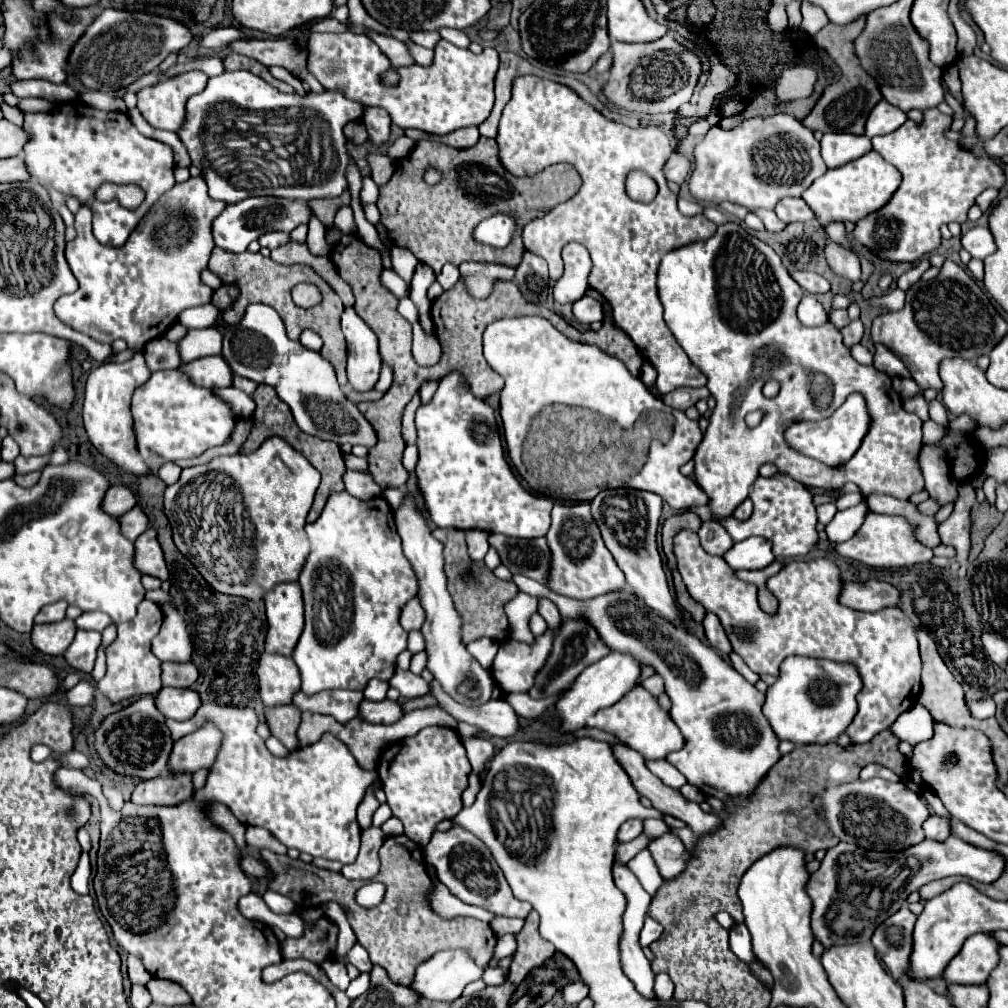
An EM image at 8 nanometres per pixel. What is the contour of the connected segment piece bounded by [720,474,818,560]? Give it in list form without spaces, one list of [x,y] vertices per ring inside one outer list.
[[[776,474],[774,478],[758,478],[752,486],[750,500],[754,502],[754,512],[748,520],[740,522],[734,516],[722,518],[722,526],[734,538],[734,542],[746,540],[750,536],[764,536],[774,544],[776,558],[796,558],[806,556],[818,542],[816,534],[816,508],[810,492],[786,474]]]

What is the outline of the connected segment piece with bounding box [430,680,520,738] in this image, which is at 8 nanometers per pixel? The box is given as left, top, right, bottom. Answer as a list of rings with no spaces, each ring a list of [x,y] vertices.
[[[432,680],[430,686],[432,686],[432,696],[438,700],[438,704],[448,714],[452,714],[460,722],[480,726],[488,736],[510,738],[520,730],[518,714],[514,712],[514,708],[504,698],[490,700],[482,708],[470,708],[470,706],[464,706],[464,704],[458,704],[458,702],[450,700],[450,696],[442,690],[438,680]]]

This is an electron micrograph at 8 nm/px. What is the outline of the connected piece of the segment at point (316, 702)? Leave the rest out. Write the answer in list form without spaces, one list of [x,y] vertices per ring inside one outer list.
[[[324,690],[314,696],[306,696],[304,692],[294,694],[294,704],[304,712],[320,712],[330,714],[338,722],[348,722],[358,716],[358,704],[362,700],[362,692],[354,690]]]

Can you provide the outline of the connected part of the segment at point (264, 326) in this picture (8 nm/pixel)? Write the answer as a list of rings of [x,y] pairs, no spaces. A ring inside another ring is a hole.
[[[250,304],[242,322],[224,332],[222,356],[230,368],[234,368],[234,374],[274,386],[278,396],[290,406],[302,432],[322,440],[332,440],[340,446],[362,444],[370,448],[376,444],[376,432],[358,406],[344,396],[336,380],[334,366],[320,352],[308,350],[300,342],[290,340],[286,336],[284,322],[274,308]]]

